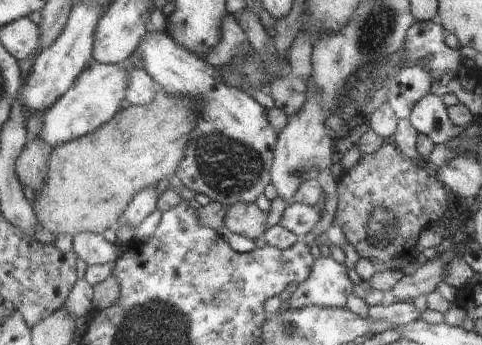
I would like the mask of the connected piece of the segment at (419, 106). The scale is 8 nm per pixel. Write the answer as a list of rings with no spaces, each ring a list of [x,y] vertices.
[[[432,92],[416,102],[409,120],[418,134],[424,134],[434,144],[445,144],[466,128],[452,123],[447,104]]]

